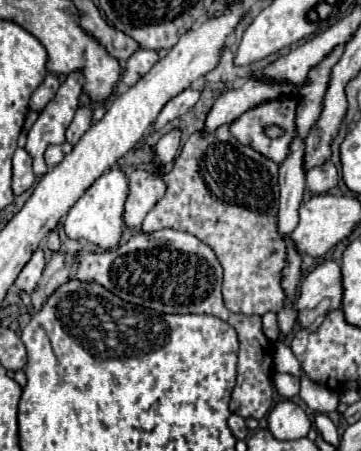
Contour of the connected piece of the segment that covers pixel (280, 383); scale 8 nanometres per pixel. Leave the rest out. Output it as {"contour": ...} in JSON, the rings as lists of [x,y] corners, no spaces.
{"contour":[[[275,373],[273,385],[275,385],[277,393],[283,397],[295,397],[299,393],[299,379],[289,373]]]}

